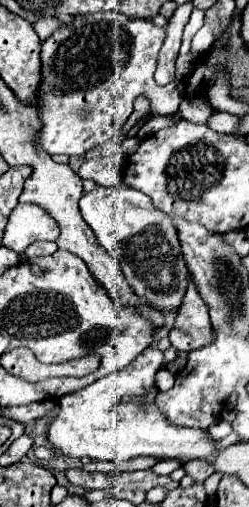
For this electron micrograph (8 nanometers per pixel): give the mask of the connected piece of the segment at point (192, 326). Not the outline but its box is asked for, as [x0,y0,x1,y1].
[170,282,214,352]

